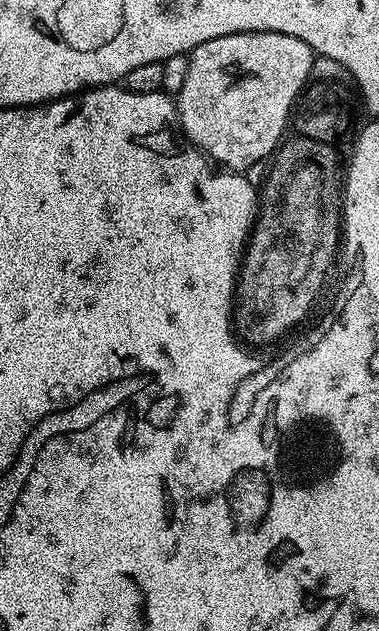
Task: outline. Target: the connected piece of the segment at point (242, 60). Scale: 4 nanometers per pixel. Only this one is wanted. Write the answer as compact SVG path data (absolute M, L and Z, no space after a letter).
M241 32L229 36L217 36L217 40L205 40L205 44L191 50L187 60L185 84L181 84L181 92L177 96L177 122L180 127L183 125L182 133L186 141L202 151L212 163L220 162L223 165L220 167L231 172L247 172L250 166L257 165L262 158L270 159L276 153L279 143L283 141L283 131L287 129L291 107L294 106L295 99L303 93L303 86L311 74L312 61L313 51L309 48L309 44L305 44L305 40L297 40L297 36L285 36L281 32Z

